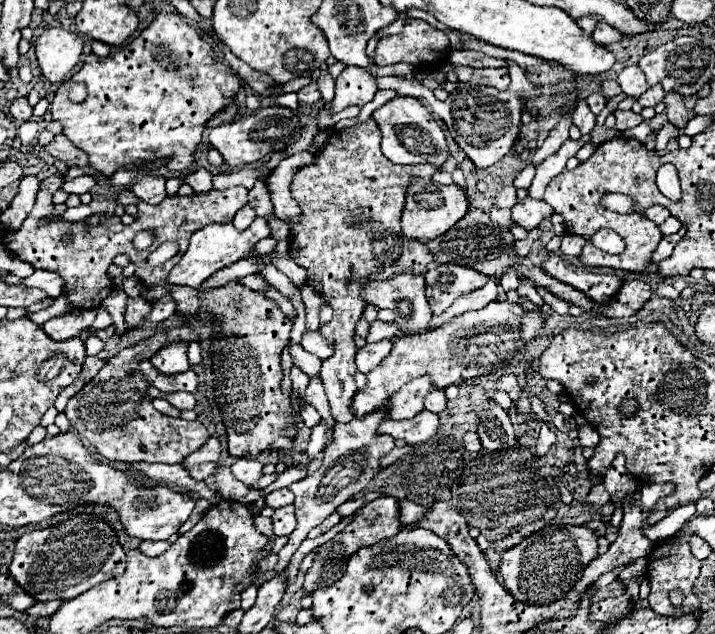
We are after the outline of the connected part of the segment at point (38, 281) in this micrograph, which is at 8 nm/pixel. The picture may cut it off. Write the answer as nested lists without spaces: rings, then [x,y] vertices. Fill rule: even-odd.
[[[37,269],[31,277],[25,277],[23,283],[27,287],[39,287],[43,289],[49,297],[59,297],[63,293],[63,277],[55,271],[43,271],[43,269]]]

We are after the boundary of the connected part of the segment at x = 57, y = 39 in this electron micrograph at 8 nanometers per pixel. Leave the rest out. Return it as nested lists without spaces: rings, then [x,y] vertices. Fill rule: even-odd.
[[[49,27],[35,45],[35,57],[41,67],[41,73],[51,83],[65,79],[65,75],[79,61],[81,51],[81,37],[61,27]]]

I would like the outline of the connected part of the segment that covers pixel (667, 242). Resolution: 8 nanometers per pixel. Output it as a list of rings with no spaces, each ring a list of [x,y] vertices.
[[[679,233],[669,235],[669,237],[663,237],[663,239],[659,241],[657,249],[651,253],[651,263],[653,263],[653,265],[657,265],[657,263],[661,263],[663,259],[667,259],[667,257],[671,255],[673,247],[675,247],[679,241],[681,241],[681,235],[679,235]]]

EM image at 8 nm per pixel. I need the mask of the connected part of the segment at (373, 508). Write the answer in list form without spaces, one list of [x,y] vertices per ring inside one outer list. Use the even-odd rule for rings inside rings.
[[[379,497],[379,499],[371,501],[371,503],[367,503],[359,511],[359,515],[339,535],[335,535],[335,539],[331,539],[331,541],[327,541],[327,543],[321,545],[319,553],[315,555],[313,565],[305,573],[305,585],[303,585],[305,593],[311,593],[317,587],[329,585],[335,579],[339,579],[343,575],[343,569],[345,569],[345,567],[339,567],[339,565],[345,563],[359,547],[363,547],[363,545],[375,545],[381,539],[389,539],[389,537],[397,535],[397,531],[401,529],[399,515],[401,515],[399,513],[399,501],[395,497]],[[323,581],[329,581],[329,583],[323,583]]]

